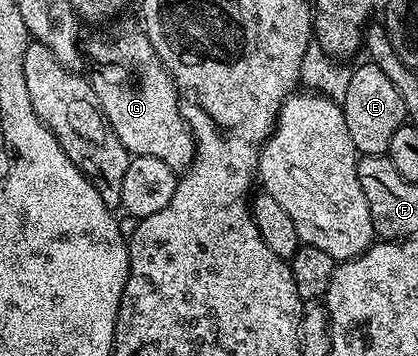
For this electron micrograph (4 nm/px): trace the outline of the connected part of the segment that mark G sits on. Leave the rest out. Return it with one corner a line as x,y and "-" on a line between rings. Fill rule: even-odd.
119,27
104,39
95,35
88,43
86,40
85,55
95,62
89,74
95,98
127,152
132,156
157,157
157,161
165,161
177,173
186,171
195,159
195,138
179,112
175,79
165,69
161,57
157,57
147,34
142,29

